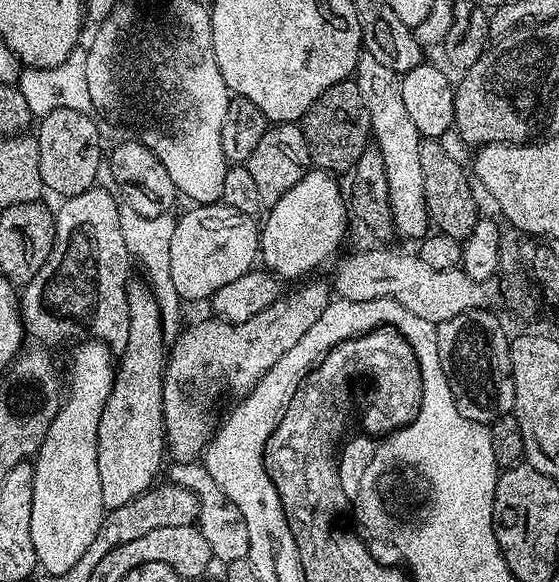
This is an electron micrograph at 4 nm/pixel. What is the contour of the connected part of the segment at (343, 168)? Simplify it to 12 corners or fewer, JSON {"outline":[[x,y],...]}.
{"outline":[[353,78],[323,90],[300,126],[312,167],[352,173],[371,144]]}

